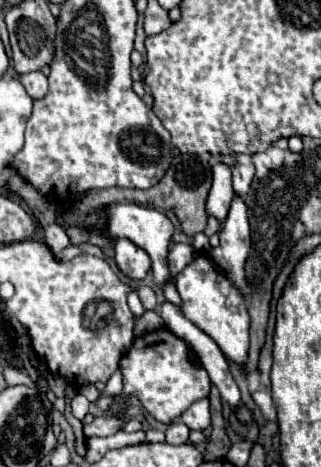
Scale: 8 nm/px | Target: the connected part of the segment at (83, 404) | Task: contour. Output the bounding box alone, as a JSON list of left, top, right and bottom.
[72,393,90,421]

